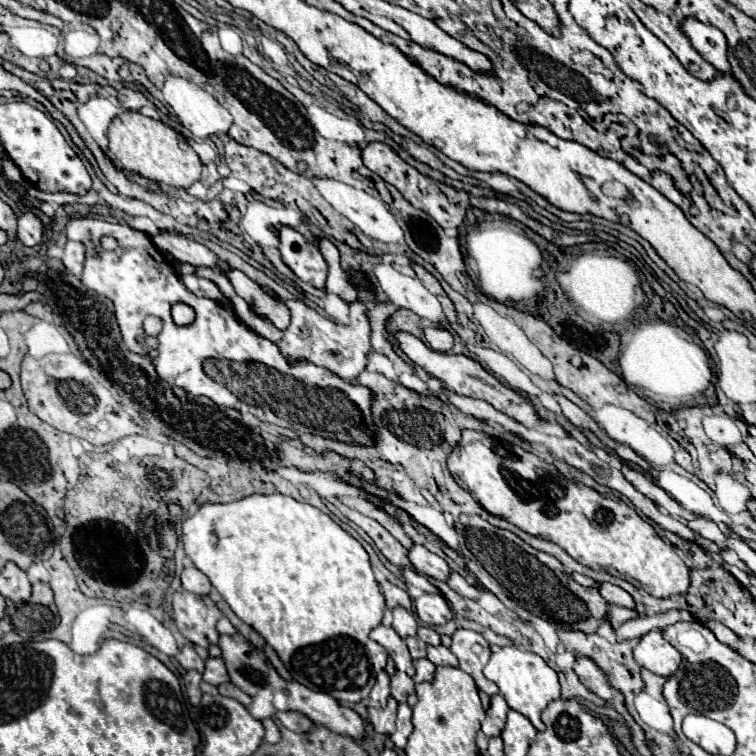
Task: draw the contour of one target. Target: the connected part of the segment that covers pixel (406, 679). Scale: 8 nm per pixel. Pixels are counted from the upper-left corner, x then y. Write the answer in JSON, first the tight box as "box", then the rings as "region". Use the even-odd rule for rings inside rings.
{"box":[392,672,414,702],"region":[[[396,672],[392,676],[392,696],[398,700],[398,702],[406,702],[408,694],[414,692],[414,682],[408,674],[404,672]]]}

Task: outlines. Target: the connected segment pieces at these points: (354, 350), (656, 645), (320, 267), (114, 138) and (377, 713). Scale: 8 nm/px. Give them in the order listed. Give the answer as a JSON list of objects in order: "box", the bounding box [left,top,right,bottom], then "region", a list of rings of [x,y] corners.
[{"box":[278,300,370,382],"region":[[[286,300],[286,306],[292,312],[292,324],[284,330],[284,336],[278,342],[278,348],[282,348],[282,352],[286,352],[286,356],[290,356],[290,360],[304,358],[304,360],[310,360],[314,364],[322,364],[322,366],[330,368],[334,374],[338,374],[340,378],[354,382],[356,376],[364,370],[366,352],[370,350],[370,324],[368,324],[368,316],[366,316],[368,308],[362,306],[360,302],[354,302],[354,304],[358,304],[358,314],[352,314],[352,322],[342,326],[342,324],[336,324],[336,322],[320,316],[316,310],[312,310],[306,304],[302,304],[302,300]]]},{"box":[634,630,682,676],"region":[[[650,630],[640,638],[634,648],[634,658],[642,668],[660,676],[674,674],[682,662],[682,654],[664,638],[660,630]]]},{"box":[278,226,328,290],"region":[[[284,226],[278,234],[280,238],[280,254],[286,266],[304,282],[324,290],[328,264],[322,258],[320,250],[314,244],[308,244],[302,234],[294,228]]]},{"box":[106,110,202,188],"region":[[[124,110],[112,120],[106,136],[110,156],[116,158],[122,164],[122,168],[130,172],[136,172],[158,184],[168,184],[174,188],[188,188],[190,184],[200,180],[202,162],[198,154],[176,130],[162,122],[156,122],[136,110]]]},{"box":[368,698,398,734],"region":[[[388,698],[388,706],[382,710],[368,708],[368,718],[370,718],[372,726],[376,728],[376,732],[380,732],[380,734],[392,734],[394,732],[396,708],[398,708],[398,702],[394,698]]]}]

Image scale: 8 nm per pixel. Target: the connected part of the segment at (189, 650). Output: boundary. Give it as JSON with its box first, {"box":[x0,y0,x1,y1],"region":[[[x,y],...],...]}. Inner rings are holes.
{"box":[176,644,204,672],"region":[[[186,644],[184,648],[180,648],[180,652],[176,654],[176,660],[186,668],[186,670],[198,670],[198,672],[204,672],[204,660],[196,654],[194,650],[194,644]]]}

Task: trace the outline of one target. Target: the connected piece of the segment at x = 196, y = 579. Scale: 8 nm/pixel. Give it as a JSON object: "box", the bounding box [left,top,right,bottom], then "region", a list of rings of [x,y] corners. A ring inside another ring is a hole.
{"box":[182,568,212,594],"region":[[[186,568],[182,574],[182,588],[188,590],[188,592],[194,592],[194,594],[208,594],[212,590],[212,584],[210,580],[196,568]]]}

